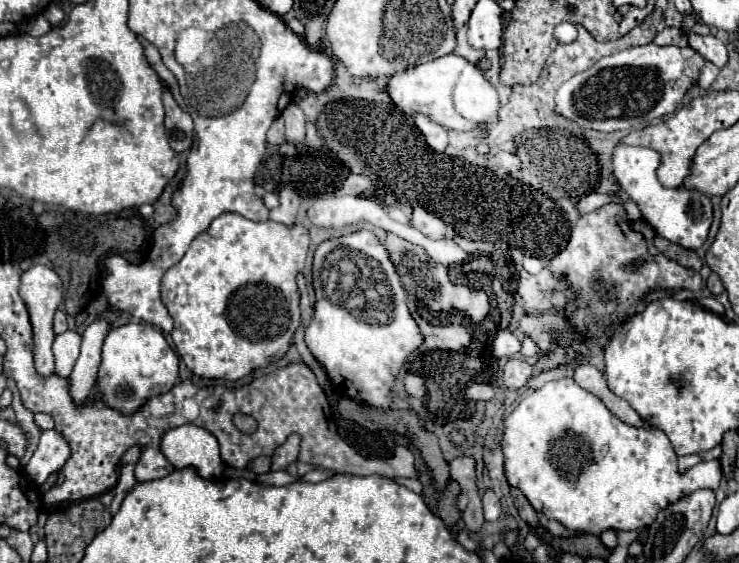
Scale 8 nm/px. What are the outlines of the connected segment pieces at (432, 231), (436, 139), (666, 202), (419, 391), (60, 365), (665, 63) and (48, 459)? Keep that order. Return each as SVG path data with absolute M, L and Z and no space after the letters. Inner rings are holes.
M415 207L413 209L411 223L413 223L415 229L419 229L423 235L427 235L431 239L443 239L449 233L449 227L445 225L445 221L439 219L439 217L435 217L433 213L425 211L423 207Z
M417 113L415 123L417 123L419 131L425 135L429 147L433 147L433 151L441 151L443 153L445 147L447 147L447 129L443 125L435 123L433 119L429 119L423 113Z
M619 145L613 151L613 173L625 193L639 205L643 219L655 229L657 235L665 237L671 243L677 243L687 249L697 249L705 243L709 225L713 219L711 199L695 189L667 189L657 179L659 155L647 147L627 147Z
M408 373L403 379L409 397L424 397L426 394L425 380L414 373Z
M67 329L65 333L57 335L53 341L53 355L55 355L55 371L57 375L67 377L79 357L81 335L77 331Z
M655 43L629 47L599 59L595 65L563 83L555 97L555 111L585 129L603 133L651 123L653 119L673 113L681 105L687 89L697 83L703 65L705 57L693 47L661 47Z
M43 431L37 449L23 471L37 485L41 485L51 473L59 471L65 465L67 457L69 457L69 445L65 443L65 439L61 439L57 431Z

